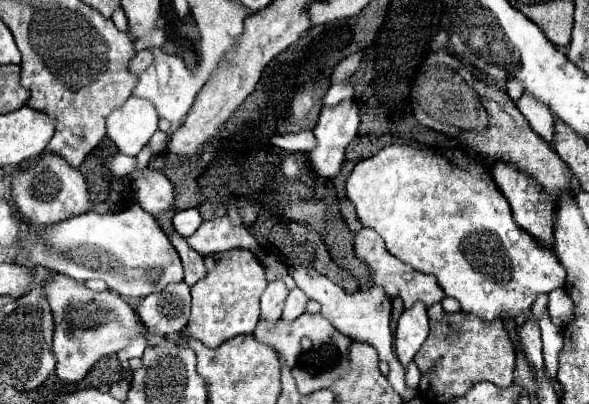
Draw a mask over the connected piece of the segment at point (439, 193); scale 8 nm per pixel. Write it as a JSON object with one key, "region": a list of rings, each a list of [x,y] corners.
{"region":[[[389,145],[389,147],[383,147],[379,153],[375,153],[373,157],[365,159],[365,161],[359,161],[353,169],[353,173],[349,175],[347,179],[347,197],[355,203],[357,207],[357,215],[359,215],[359,221],[369,227],[369,229],[375,229],[383,241],[385,241],[385,247],[391,255],[395,255],[397,259],[401,259],[403,263],[409,263],[413,269],[419,269],[421,273],[427,273],[427,275],[435,275],[441,289],[457,299],[461,303],[461,311],[463,313],[473,313],[485,321],[507,321],[507,319],[523,319],[521,315],[525,315],[533,301],[543,295],[543,293],[551,293],[553,289],[559,289],[565,285],[565,269],[563,265],[559,263],[559,259],[555,257],[555,251],[551,247],[543,247],[535,237],[531,237],[531,233],[523,231],[515,221],[513,221],[513,215],[511,215],[511,207],[507,203],[507,199],[499,193],[499,187],[495,187],[491,175],[477,163],[473,163],[473,159],[469,159],[465,153],[461,151],[445,151],[445,153],[437,153],[437,151],[431,151],[431,149],[417,149],[417,147],[411,147],[411,145]]]}

